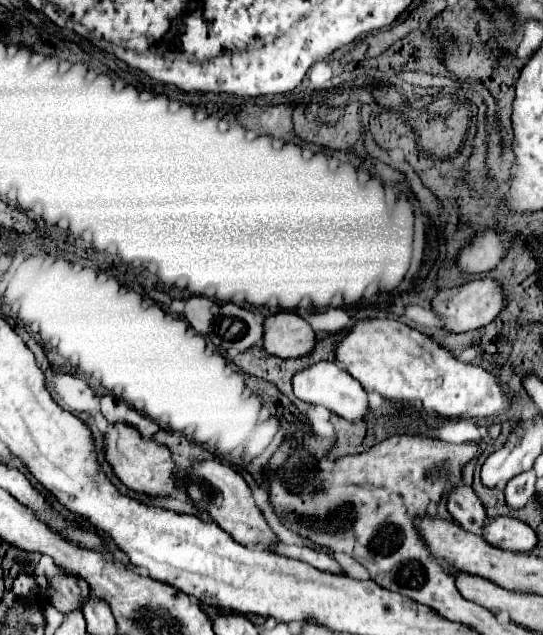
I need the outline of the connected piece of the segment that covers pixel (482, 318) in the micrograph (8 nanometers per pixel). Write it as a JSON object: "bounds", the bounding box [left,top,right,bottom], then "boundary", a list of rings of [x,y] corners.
{"bounds":[430,279,504,333],"boundary":[[[480,279],[480,281],[468,281],[464,285],[458,285],[446,291],[438,291],[430,305],[432,305],[432,311],[440,319],[444,319],[444,325],[442,325],[444,331],[464,333],[464,331],[474,331],[492,323],[498,317],[498,313],[504,309],[504,295],[502,295],[500,283],[496,283],[494,279]]]}

